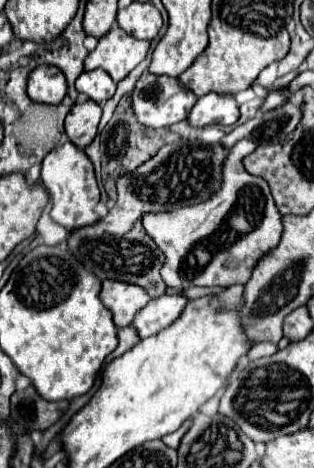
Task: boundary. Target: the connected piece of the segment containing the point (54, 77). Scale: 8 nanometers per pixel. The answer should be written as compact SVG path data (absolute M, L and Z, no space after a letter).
M53 65L35 67L27 77L27 95L35 103L59 105L67 95L65 75Z

